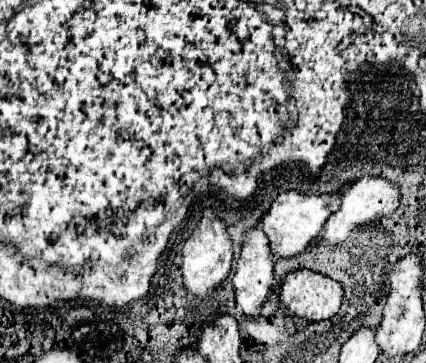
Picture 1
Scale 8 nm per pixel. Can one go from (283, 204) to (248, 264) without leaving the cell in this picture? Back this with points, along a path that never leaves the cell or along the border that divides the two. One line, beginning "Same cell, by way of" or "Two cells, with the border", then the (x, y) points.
Two cells, with the border (260, 224), (261, 228), (263, 229), (263, 232), (267, 235), (269, 241), (269, 248), (271, 249), (271, 252), (273, 253), (275, 259)

